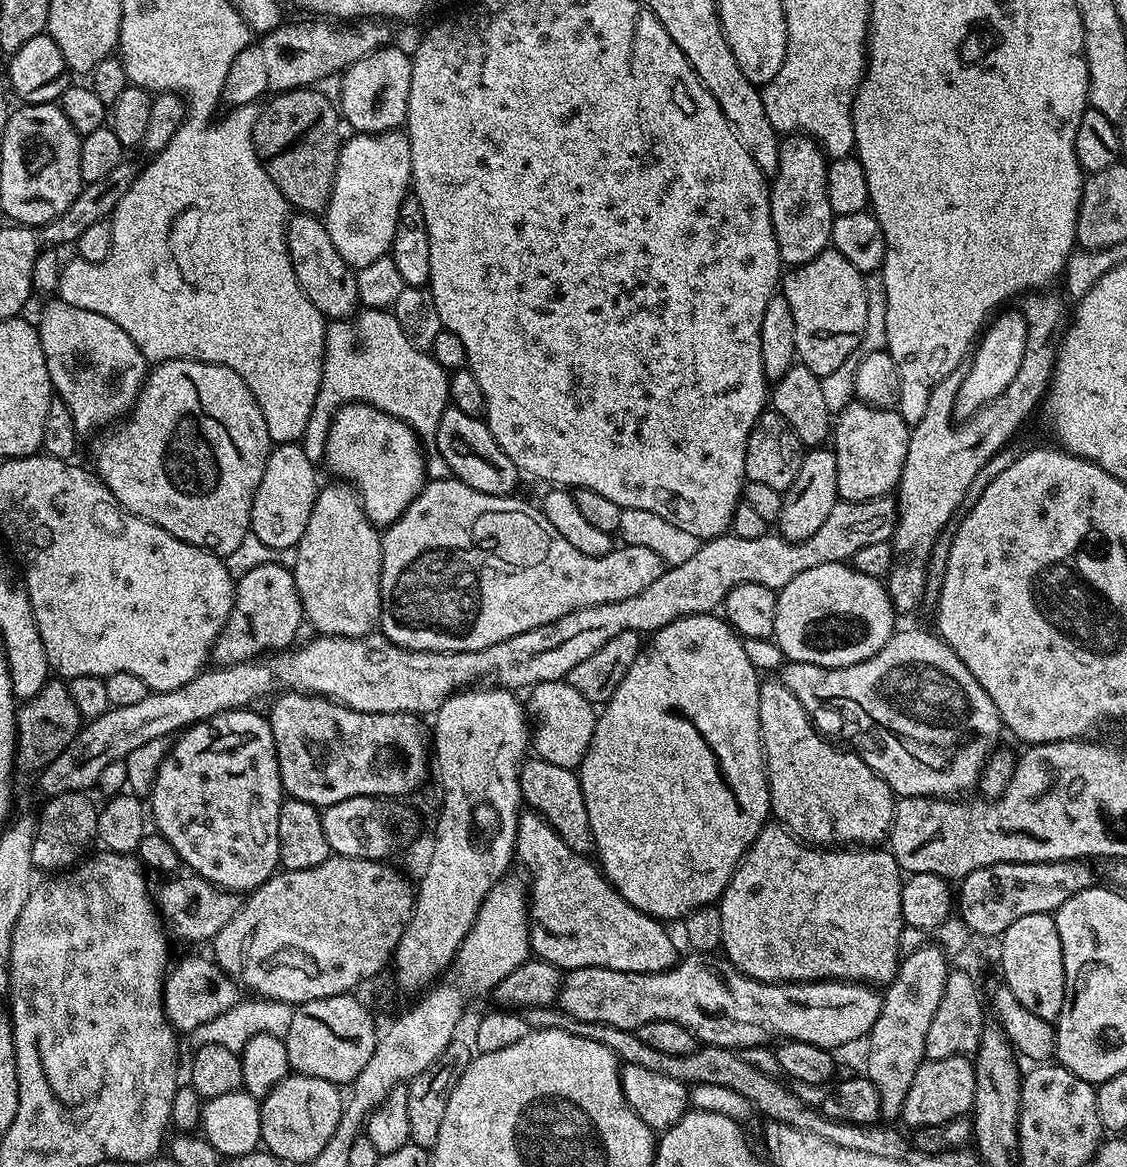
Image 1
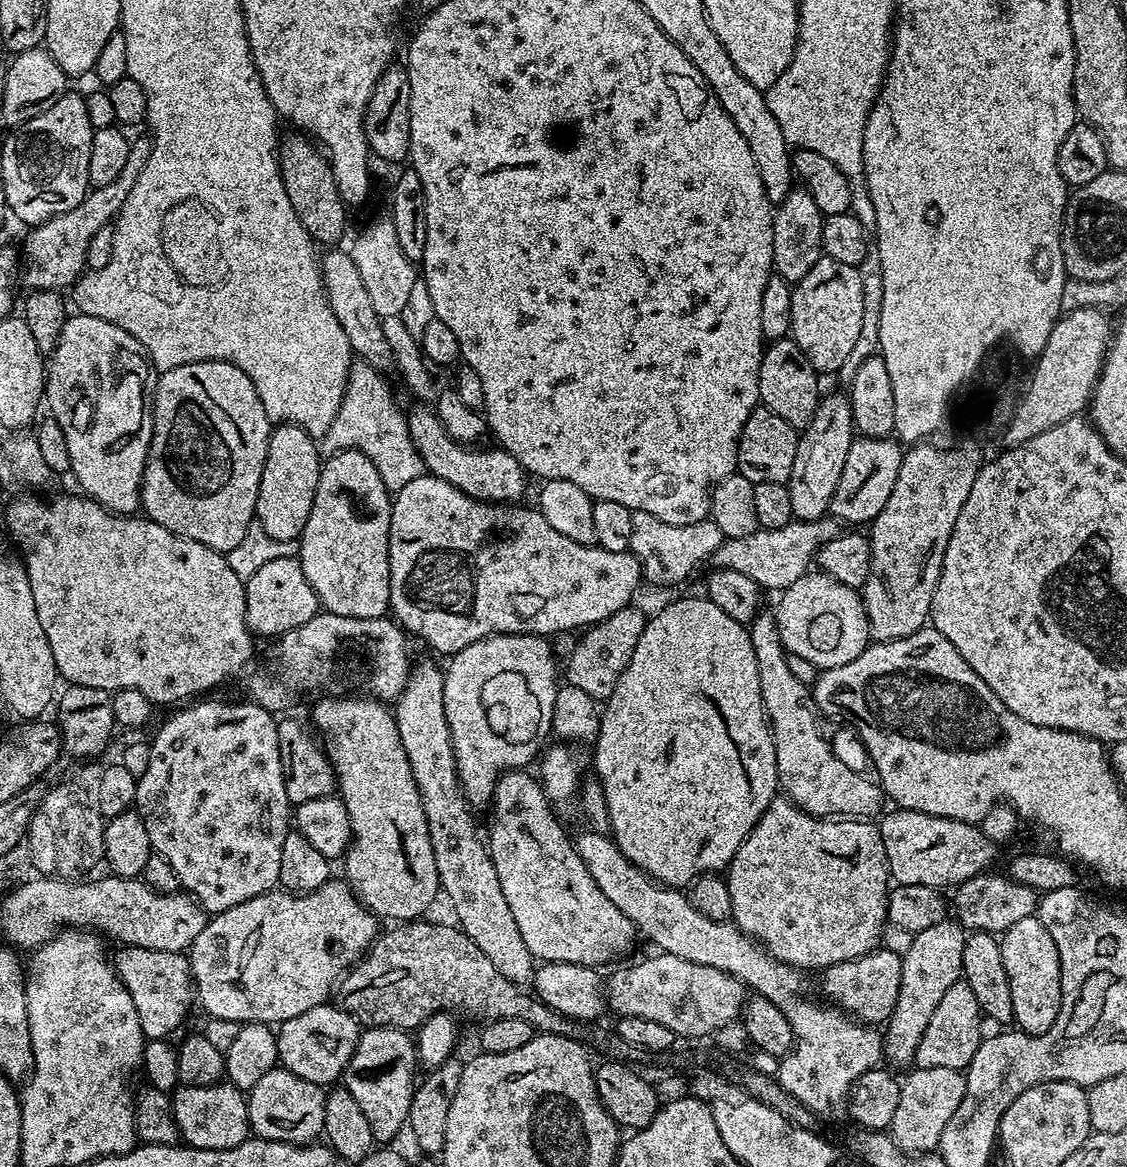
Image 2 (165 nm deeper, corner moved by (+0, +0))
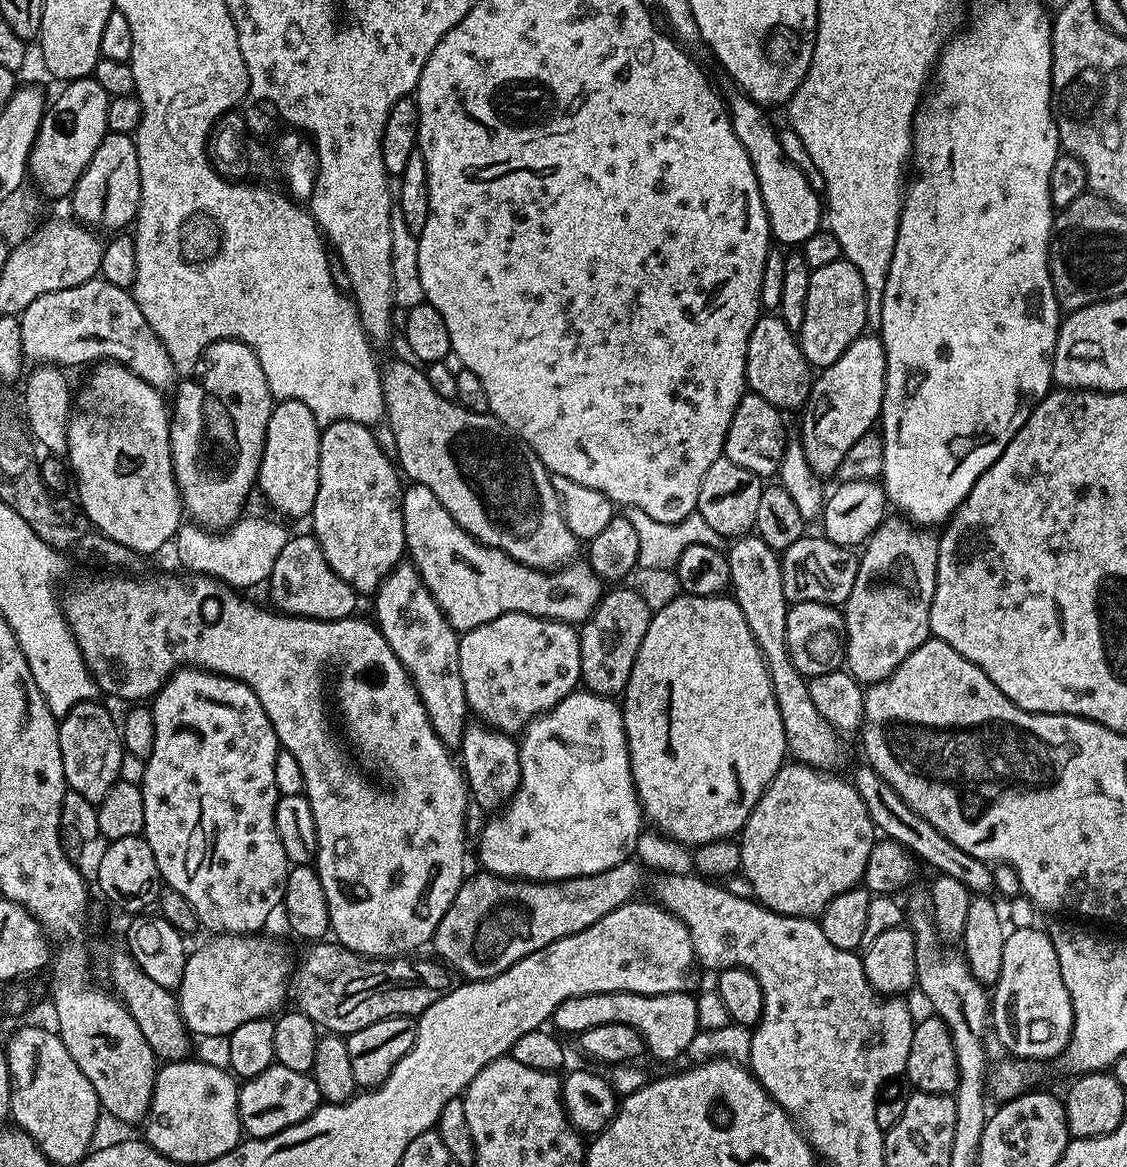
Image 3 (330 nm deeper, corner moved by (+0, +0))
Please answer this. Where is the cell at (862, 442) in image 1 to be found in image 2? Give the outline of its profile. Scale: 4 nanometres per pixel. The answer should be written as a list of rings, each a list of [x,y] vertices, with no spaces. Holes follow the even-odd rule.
[[[860,436],[853,439],[850,454],[846,454],[846,466],[842,466],[838,490],[834,490],[831,515],[845,525],[848,523],[848,526],[871,525],[882,506],[886,506],[890,490],[894,490],[894,482],[898,478],[904,454],[905,449],[892,438]]]

